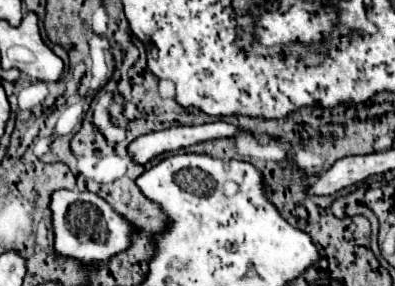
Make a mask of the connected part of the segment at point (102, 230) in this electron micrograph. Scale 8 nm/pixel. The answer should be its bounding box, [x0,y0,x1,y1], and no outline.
[51,190,133,262]

